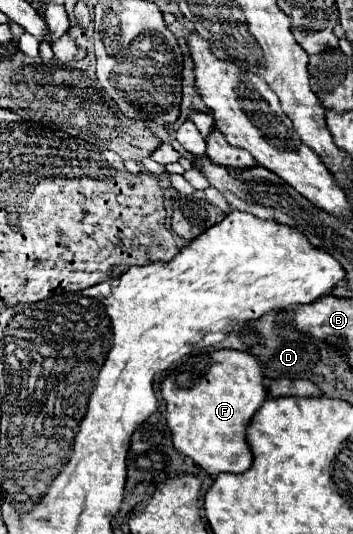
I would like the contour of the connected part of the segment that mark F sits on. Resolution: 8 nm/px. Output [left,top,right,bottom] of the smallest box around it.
[160,350,266,476]

